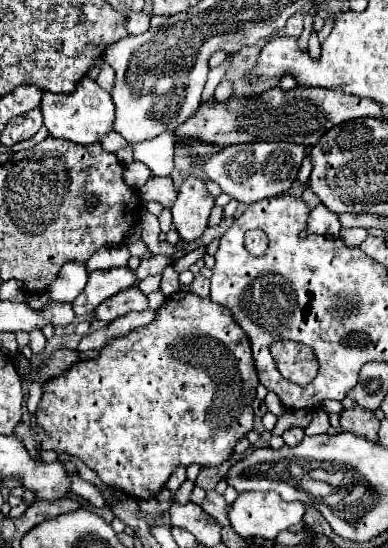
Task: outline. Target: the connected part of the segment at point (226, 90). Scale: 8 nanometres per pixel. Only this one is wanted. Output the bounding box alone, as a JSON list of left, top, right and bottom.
[213,77,232,102]

